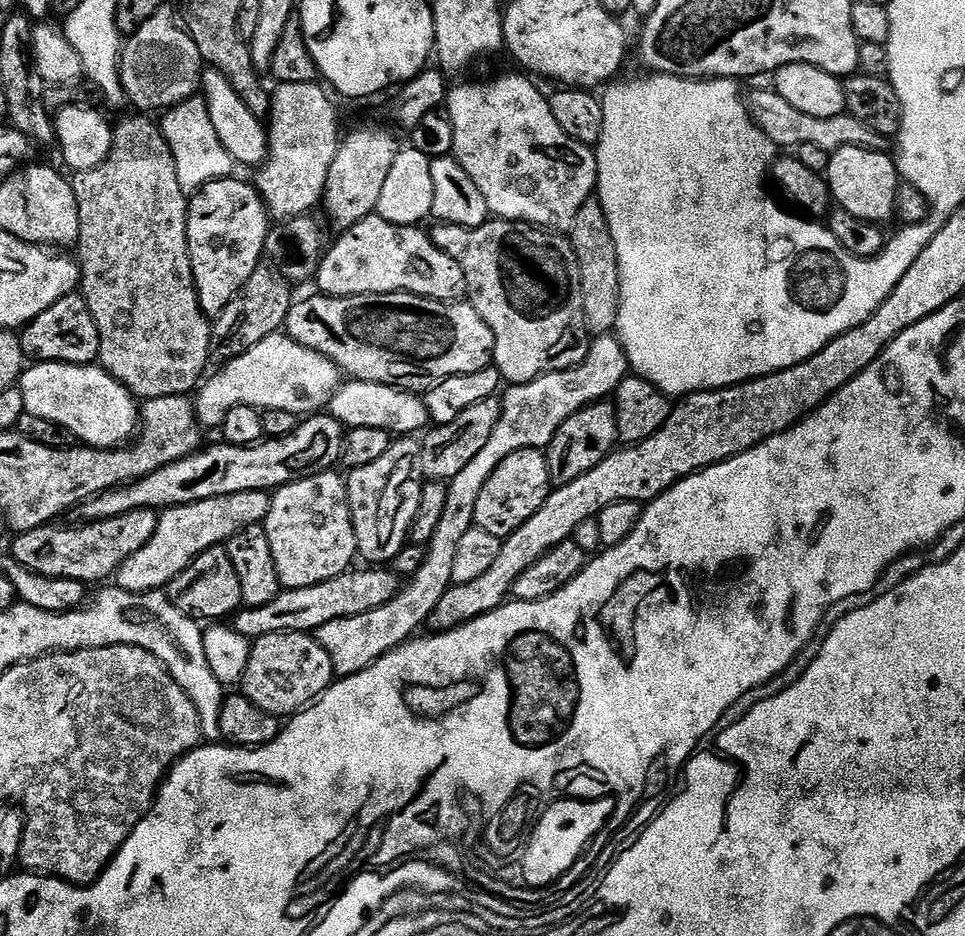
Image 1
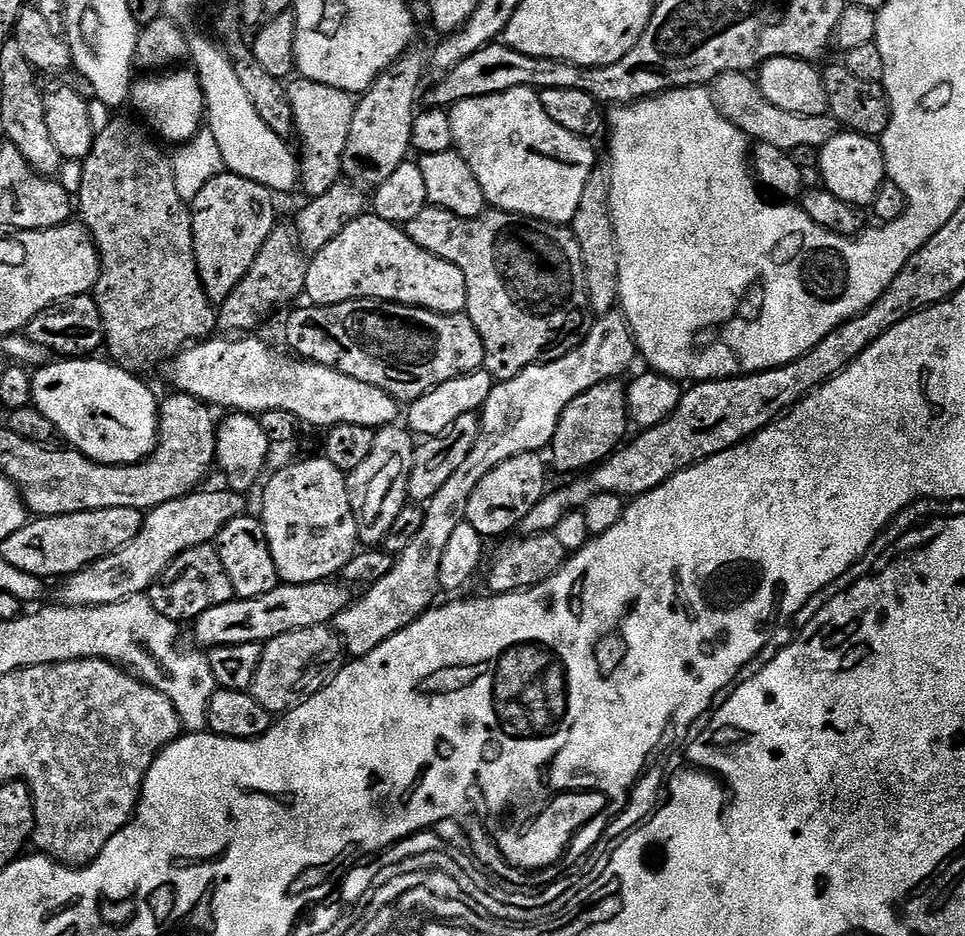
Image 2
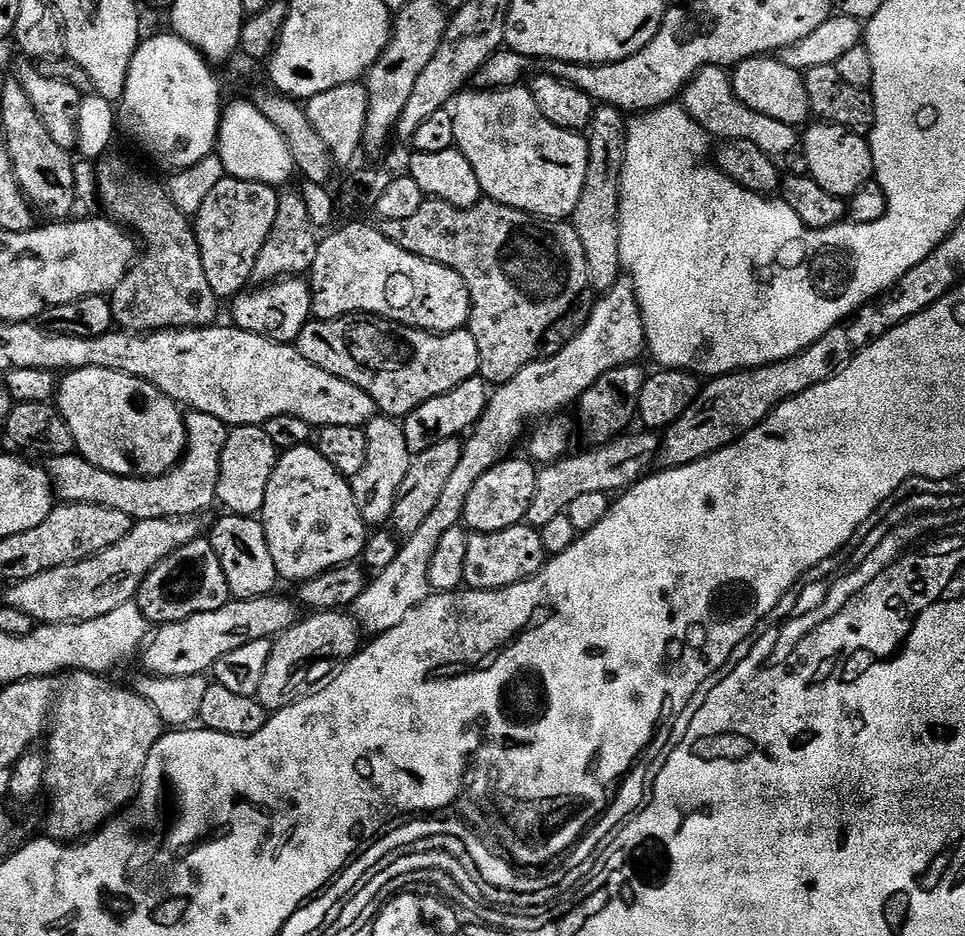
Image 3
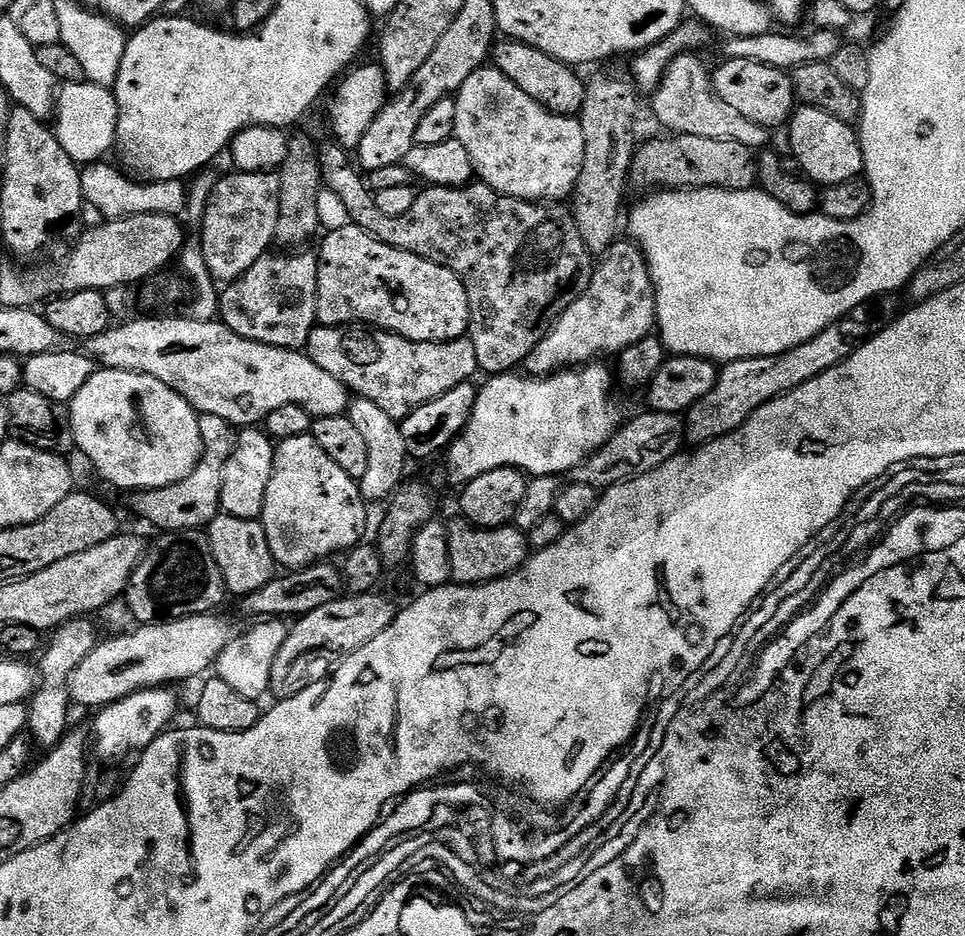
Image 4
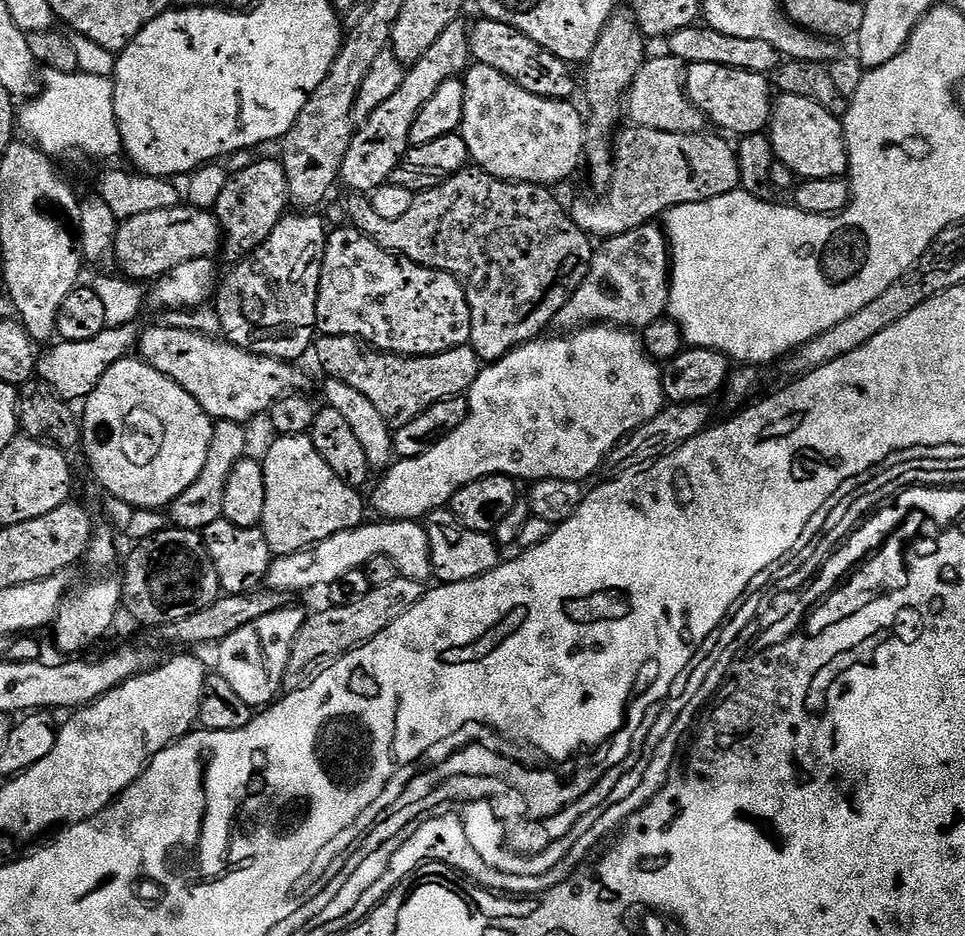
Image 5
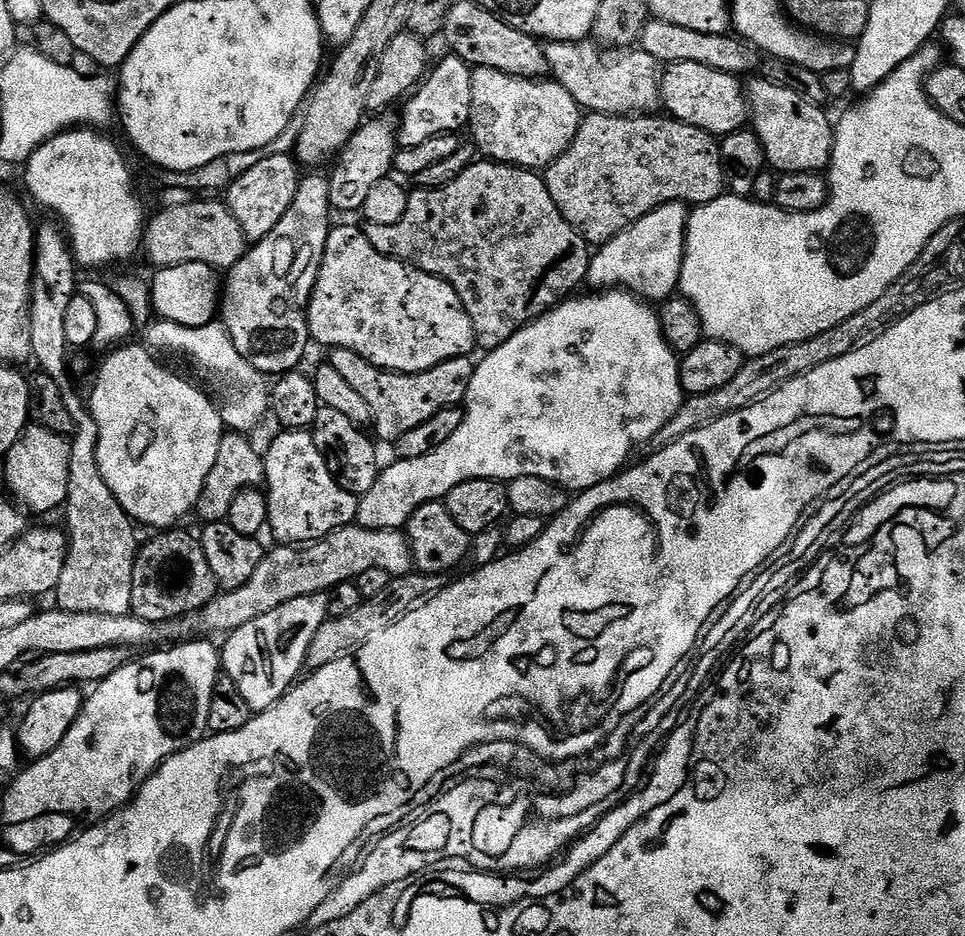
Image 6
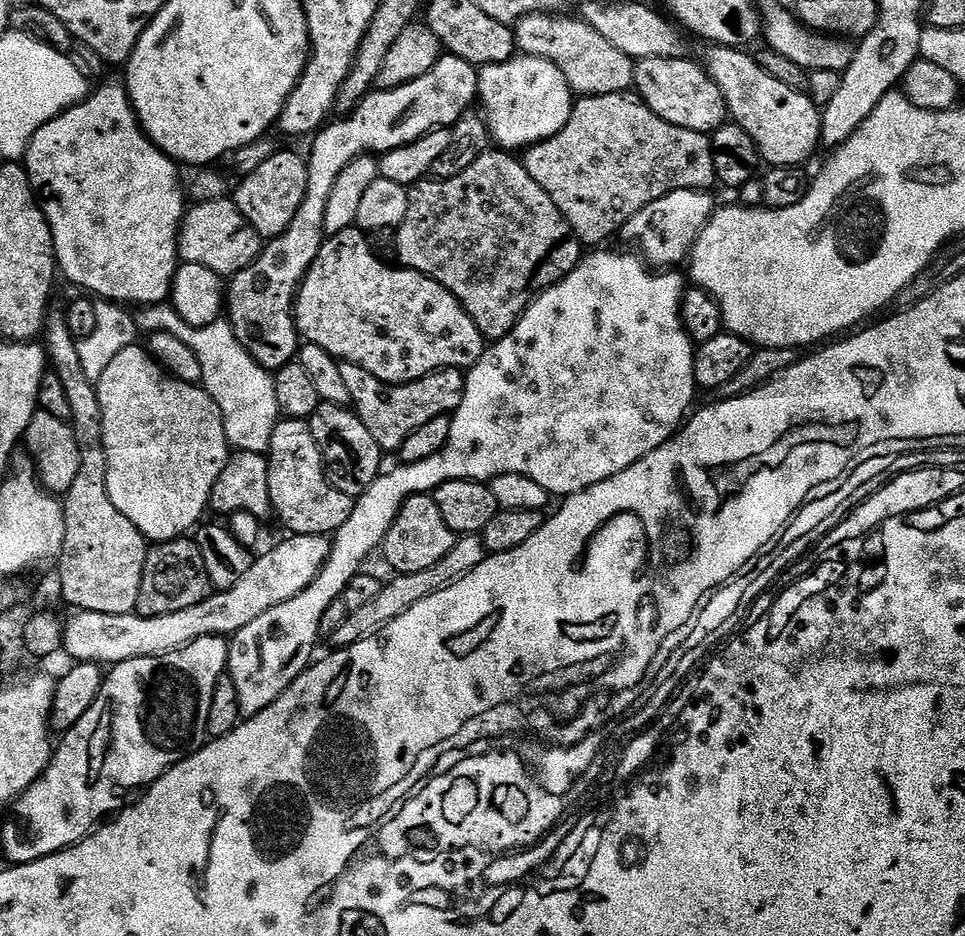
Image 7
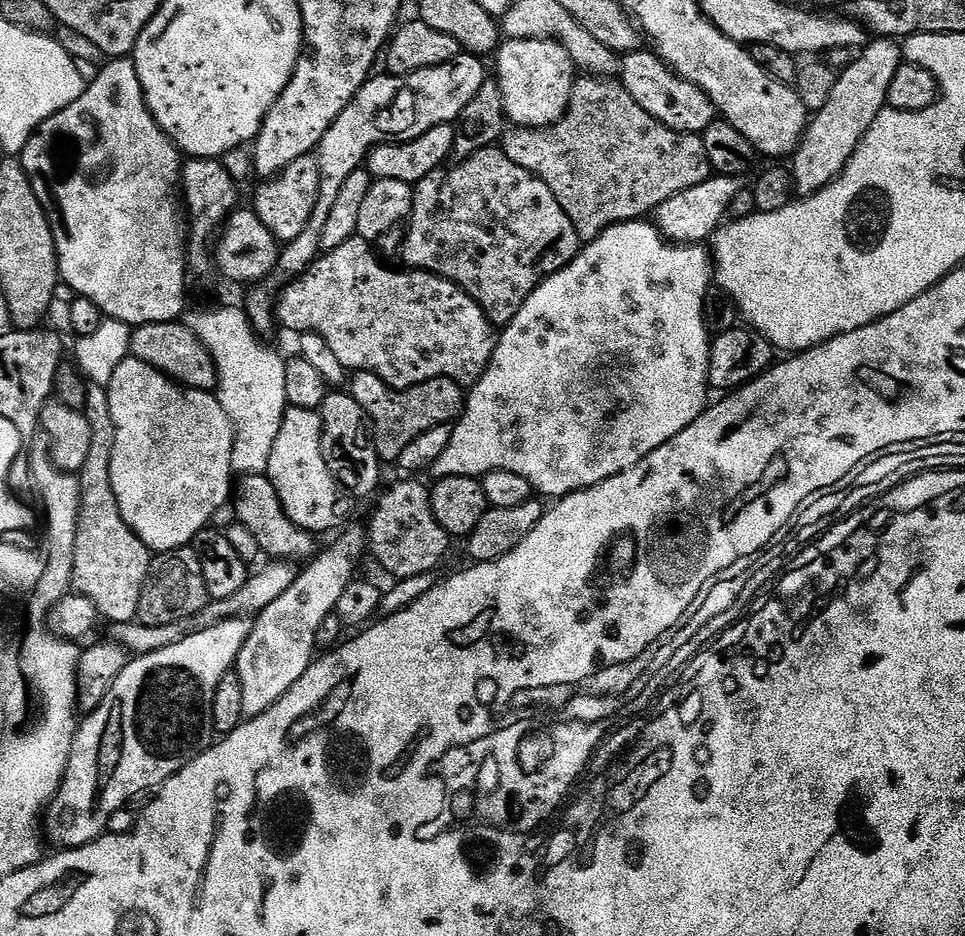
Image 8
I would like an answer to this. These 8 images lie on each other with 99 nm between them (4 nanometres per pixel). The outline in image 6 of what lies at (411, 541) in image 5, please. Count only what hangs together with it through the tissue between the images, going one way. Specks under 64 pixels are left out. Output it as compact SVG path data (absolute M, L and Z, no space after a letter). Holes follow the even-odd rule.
M349 526L309 544L276 546L273 552L271 549L264 555L246 586L238 586L238 590L233 592L221 591L206 607L195 613L194 621L208 632L230 634L246 626L246 622L254 622L254 618L262 618L262 614L294 598L327 593L328 589L347 580L355 580L358 574L366 574L366 570L375 568L386 570L386 574L394 578L413 571L412 550L403 531Z

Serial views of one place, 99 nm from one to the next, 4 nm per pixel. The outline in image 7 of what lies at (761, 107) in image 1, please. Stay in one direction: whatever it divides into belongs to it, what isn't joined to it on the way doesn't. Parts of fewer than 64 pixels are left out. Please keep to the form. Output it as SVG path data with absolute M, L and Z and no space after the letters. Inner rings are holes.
M535 12L521 16L514 25L516 47L523 55L546 58L566 74L566 82L573 93L580 96L601 96L615 92L627 92L633 87L636 66L633 60L618 46L610 46L594 26L575 15Z

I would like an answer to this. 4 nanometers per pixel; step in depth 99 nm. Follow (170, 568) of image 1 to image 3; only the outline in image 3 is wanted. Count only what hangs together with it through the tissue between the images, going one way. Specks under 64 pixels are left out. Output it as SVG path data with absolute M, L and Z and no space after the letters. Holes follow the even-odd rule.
M194 516L137 520L122 542L106 550L85 560L34 574L34 578L15 581L3 603L14 610L22 610L22 614L30 614L37 625L72 624L76 620L102 618L102 614L110 614L110 610L135 601L142 582L162 558L186 546L186 542L201 539L200 522Z

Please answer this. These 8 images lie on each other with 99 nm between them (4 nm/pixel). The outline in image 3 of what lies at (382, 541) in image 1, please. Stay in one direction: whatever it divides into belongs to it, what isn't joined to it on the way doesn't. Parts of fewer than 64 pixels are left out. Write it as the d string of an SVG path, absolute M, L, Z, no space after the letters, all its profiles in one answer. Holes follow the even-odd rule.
M383 414L373 416L364 428L364 433L368 439L368 457L366 466L362 466L357 476L351 477L352 493L365 525L384 526L392 519L398 486L402 486L402 478L406 478L406 470L414 453L406 446L403 427L393 417Z

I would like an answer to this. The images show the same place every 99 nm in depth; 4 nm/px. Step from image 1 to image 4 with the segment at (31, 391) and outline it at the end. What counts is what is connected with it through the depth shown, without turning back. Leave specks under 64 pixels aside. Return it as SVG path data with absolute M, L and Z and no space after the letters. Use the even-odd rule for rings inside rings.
M100 368L74 394L67 413L79 455L84 455L100 471L106 483L116 488L128 488L129 493L169 488L182 482L198 466L204 452L200 416L196 409L186 402L186 398L170 390L166 382L158 382L158 378L146 374Z

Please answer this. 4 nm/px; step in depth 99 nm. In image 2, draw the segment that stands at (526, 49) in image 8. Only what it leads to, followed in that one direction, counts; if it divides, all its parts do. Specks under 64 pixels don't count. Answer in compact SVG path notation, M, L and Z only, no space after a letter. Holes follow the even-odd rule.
M515 88L502 94L466 98L452 105L448 117L450 130L454 130L452 142L455 151L468 163L470 170L474 170L474 178L478 178L482 186L484 199L493 209L516 212L532 220L545 220L547 224L571 225L574 214L578 214L582 190L586 190L586 182L597 167L596 156L585 137L562 130L562 126L542 110L537 89Z

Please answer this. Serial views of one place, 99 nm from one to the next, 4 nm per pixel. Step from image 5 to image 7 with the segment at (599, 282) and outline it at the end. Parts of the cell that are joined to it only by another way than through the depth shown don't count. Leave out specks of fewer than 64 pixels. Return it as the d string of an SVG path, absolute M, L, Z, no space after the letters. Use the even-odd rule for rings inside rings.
M674 190L666 194L666 198L658 198L658 202L650 202L630 222L626 222L622 229L625 236L632 244L637 244L639 255L653 269L676 270L680 263L687 261L692 255L692 248L696 245L696 239L702 234L702 230L708 225L709 218L714 211L711 191L705 190Z

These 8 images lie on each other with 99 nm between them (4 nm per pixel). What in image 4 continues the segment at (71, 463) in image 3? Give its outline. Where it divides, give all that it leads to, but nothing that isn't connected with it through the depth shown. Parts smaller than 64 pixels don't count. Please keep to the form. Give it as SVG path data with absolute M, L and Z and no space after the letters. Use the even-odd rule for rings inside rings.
M215 414L200 416L200 429L204 452L195 470L185 480L169 488L151 488L148 492L131 493L132 508L148 524L153 524L164 534L179 534L193 530L207 529L216 516L221 515L220 495L222 494L222 470L226 470L226 458L236 445L237 429L218 418Z

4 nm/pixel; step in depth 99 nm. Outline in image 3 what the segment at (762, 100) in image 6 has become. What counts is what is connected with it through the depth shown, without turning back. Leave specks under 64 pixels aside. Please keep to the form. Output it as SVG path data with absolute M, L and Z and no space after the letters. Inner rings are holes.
M827 122L809 123L806 131L802 136L802 151L809 163L808 175L822 190L847 198L873 179L872 145L865 137Z

